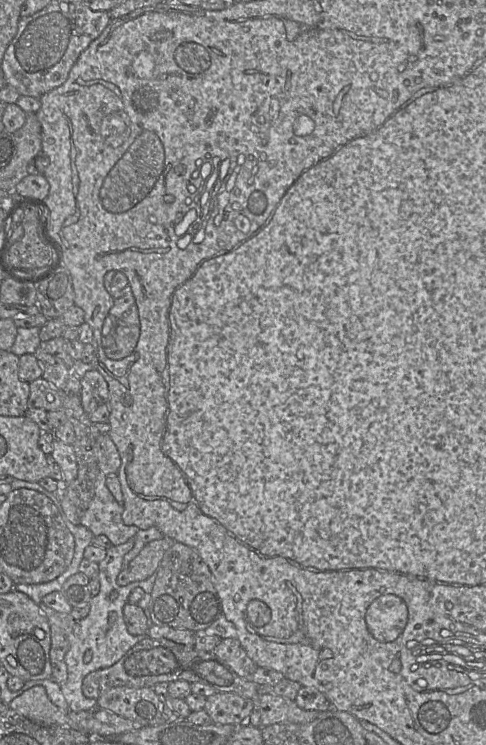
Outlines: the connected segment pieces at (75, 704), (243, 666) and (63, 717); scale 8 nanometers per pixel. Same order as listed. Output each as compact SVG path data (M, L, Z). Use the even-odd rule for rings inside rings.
M134 539L111 546L106 550L105 558L98 563L99 593L89 602L89 614L75 623L71 634L71 643L65 655L67 679L61 685L61 691L72 712L95 711L98 707L97 699L87 698L82 691L84 678L91 672L107 668L118 662L144 636L134 636L127 630L123 609L128 603L128 597L134 590L134 582L119 586L117 577L123 569L123 559L134 546ZM112 592L117 593L115 600L111 600Z
M237 638L221 639L213 653L238 676L246 680L252 680L252 675L258 666L248 656Z
M34 686L14 698L9 707L31 721L45 726L69 725L68 713L61 711L49 699L43 686Z

